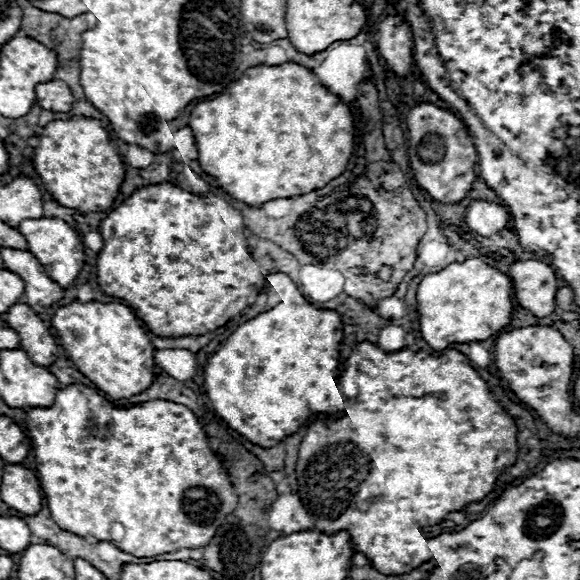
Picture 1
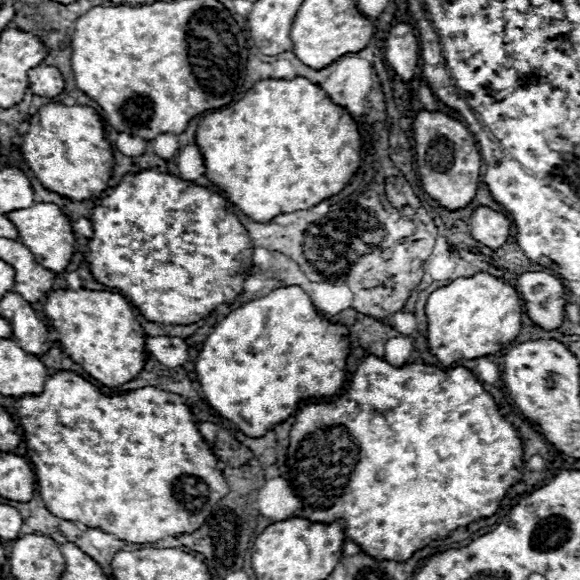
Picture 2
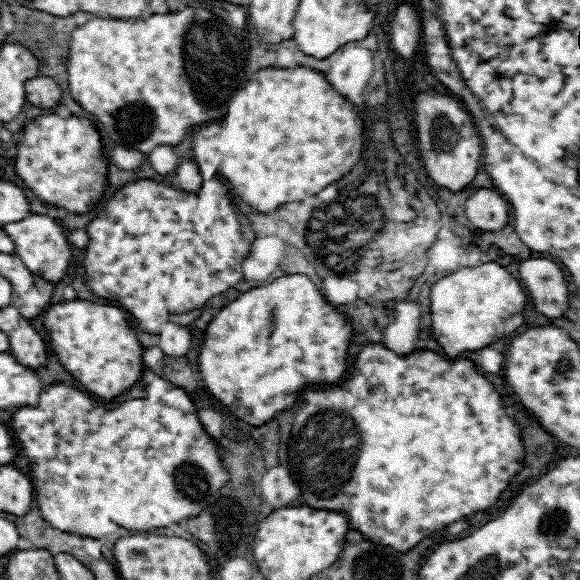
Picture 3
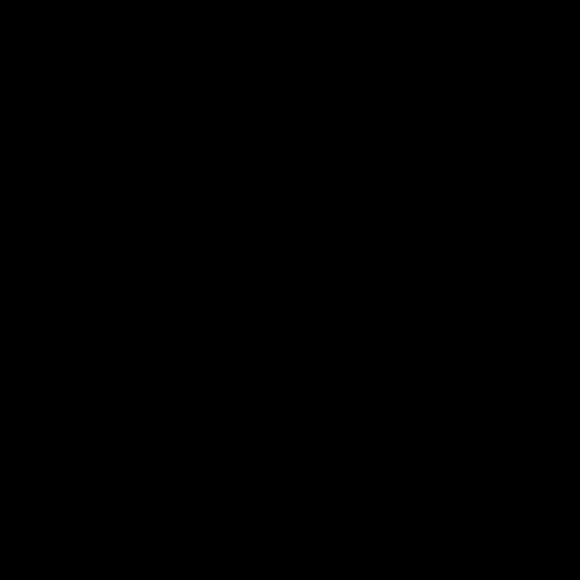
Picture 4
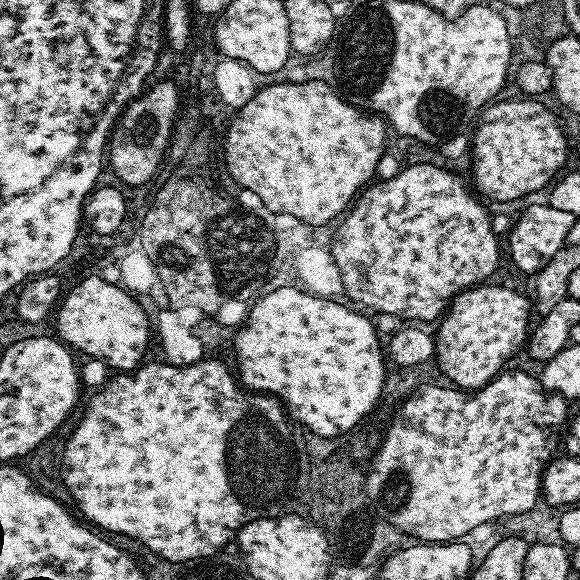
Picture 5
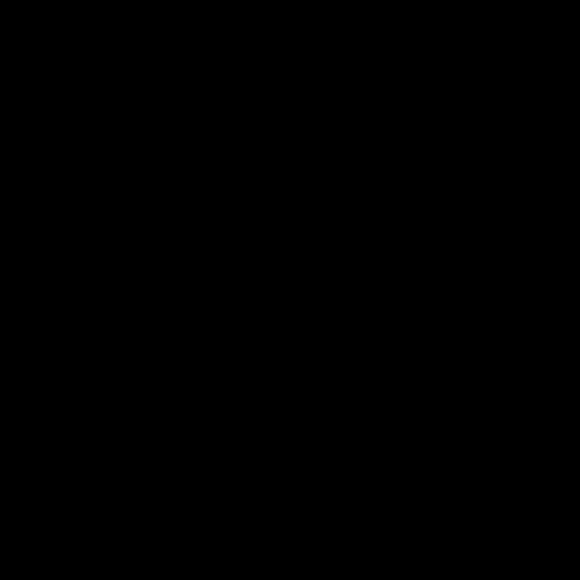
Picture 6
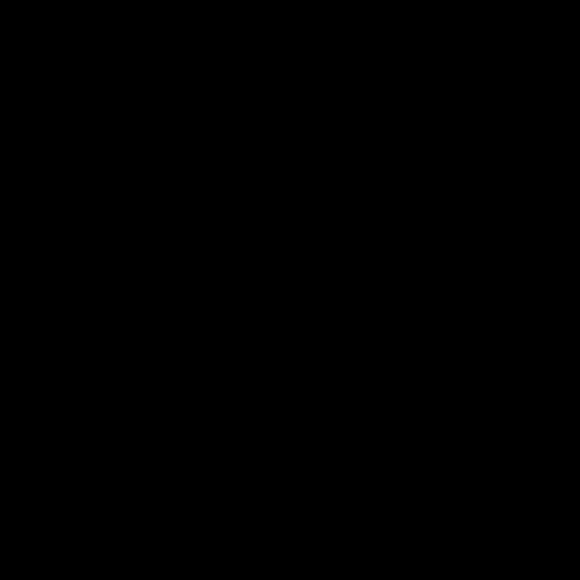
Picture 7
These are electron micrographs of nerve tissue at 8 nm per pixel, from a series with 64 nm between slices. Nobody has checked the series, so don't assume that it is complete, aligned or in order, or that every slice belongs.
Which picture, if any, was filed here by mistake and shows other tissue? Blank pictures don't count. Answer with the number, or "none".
none

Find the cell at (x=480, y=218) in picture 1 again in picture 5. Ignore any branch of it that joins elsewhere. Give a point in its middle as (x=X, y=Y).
(x=104, y=212)

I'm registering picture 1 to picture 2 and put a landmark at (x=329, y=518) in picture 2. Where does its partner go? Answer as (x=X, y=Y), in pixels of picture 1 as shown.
(x=337, y=531)

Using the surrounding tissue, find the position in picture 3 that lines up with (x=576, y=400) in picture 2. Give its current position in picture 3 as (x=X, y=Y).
(x=579, y=388)

